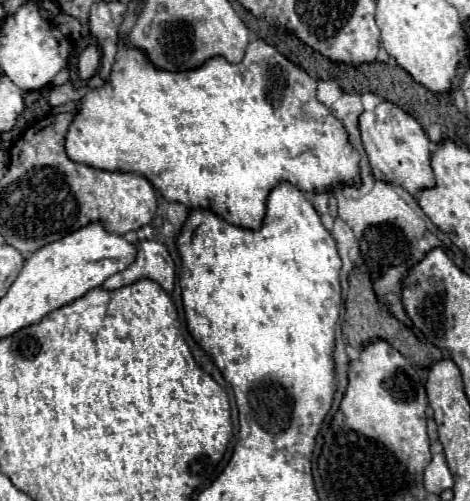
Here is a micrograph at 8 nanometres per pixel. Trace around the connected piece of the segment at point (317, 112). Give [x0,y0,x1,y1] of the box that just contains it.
[64,39,360,229]

